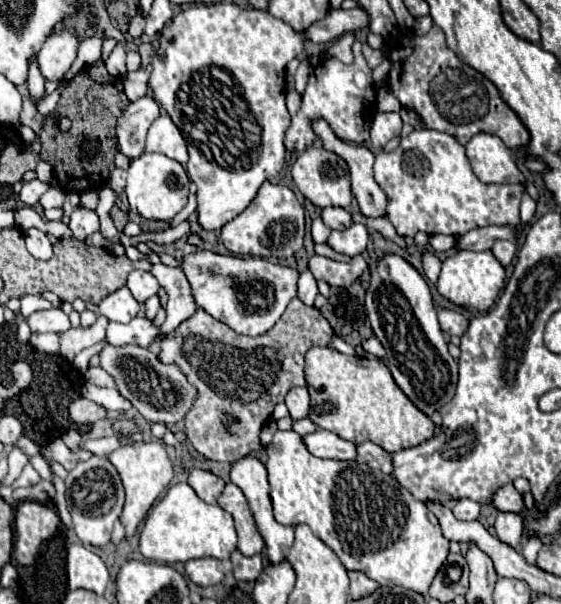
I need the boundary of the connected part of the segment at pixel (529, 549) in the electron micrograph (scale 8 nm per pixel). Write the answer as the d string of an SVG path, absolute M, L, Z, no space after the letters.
M530 537L523 545L522 555L529 564L535 564L538 552L542 548L542 541L536 537Z

